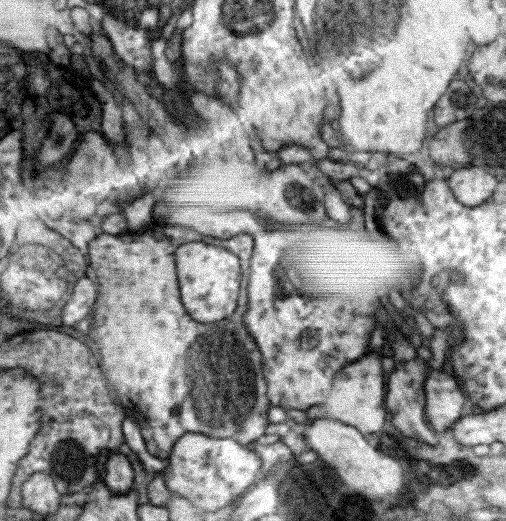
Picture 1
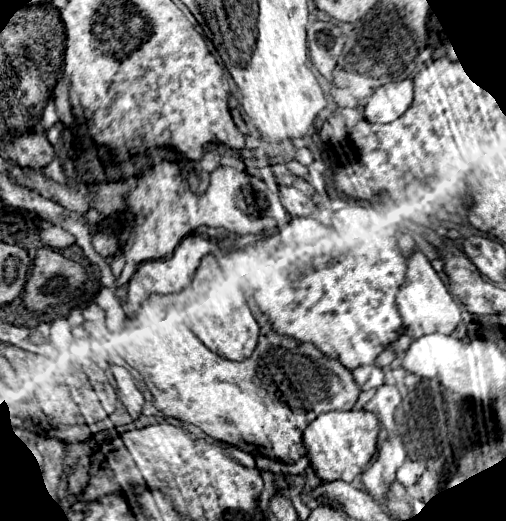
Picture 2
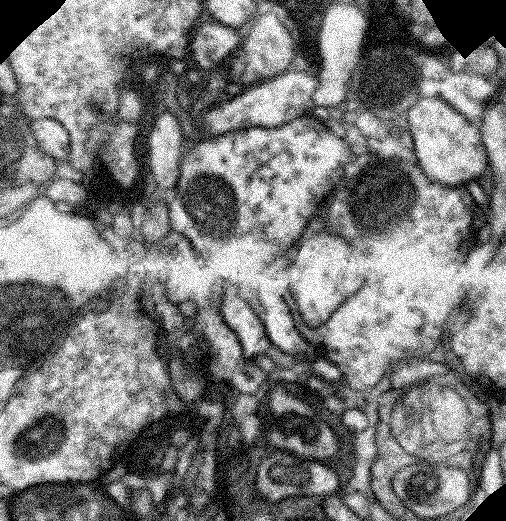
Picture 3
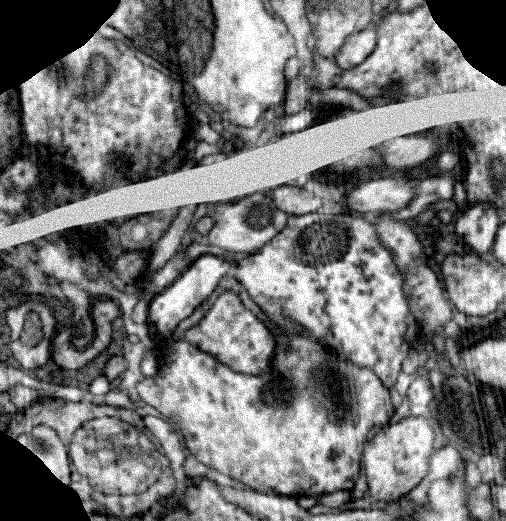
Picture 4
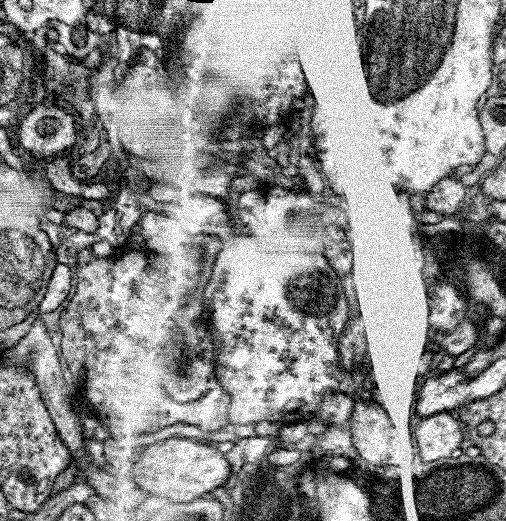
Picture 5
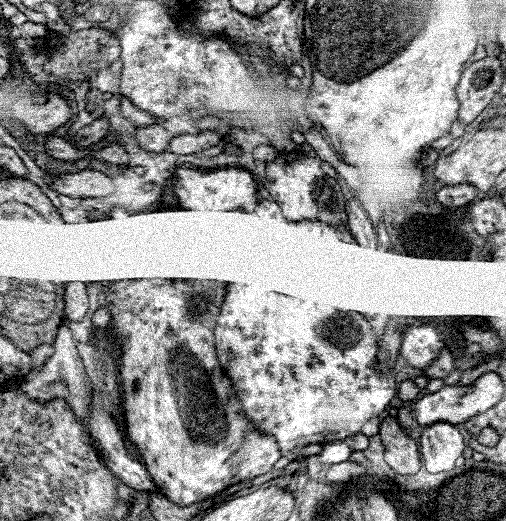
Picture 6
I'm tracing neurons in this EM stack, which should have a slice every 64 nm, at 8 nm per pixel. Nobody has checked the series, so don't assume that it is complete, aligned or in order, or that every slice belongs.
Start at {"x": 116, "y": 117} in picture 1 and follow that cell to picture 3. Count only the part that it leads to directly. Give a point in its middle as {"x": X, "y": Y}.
{"x": 251, "y": 425}

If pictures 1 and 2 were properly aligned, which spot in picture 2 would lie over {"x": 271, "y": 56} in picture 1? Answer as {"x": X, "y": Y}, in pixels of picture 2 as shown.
{"x": 175, "y": 50}

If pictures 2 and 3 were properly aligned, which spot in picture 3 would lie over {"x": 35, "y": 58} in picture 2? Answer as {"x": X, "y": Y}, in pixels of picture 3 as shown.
{"x": 66, "y": 510}

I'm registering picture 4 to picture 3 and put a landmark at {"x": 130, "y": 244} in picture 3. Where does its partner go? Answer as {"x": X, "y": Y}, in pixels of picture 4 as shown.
{"x": 257, "y": 137}

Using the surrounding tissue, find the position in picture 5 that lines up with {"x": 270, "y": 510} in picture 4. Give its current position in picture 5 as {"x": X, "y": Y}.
{"x": 62, "y": 407}

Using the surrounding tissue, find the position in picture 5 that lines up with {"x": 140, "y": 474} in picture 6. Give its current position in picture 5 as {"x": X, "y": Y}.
{"x": 103, "y": 427}

